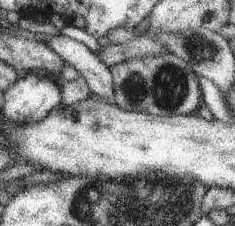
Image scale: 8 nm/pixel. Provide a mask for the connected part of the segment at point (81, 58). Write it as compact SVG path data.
M52 36L51 39L41 42L61 56L64 63L71 65L78 75L84 77L91 95L111 103L114 89L110 68L99 61L96 54L82 42L67 36Z

